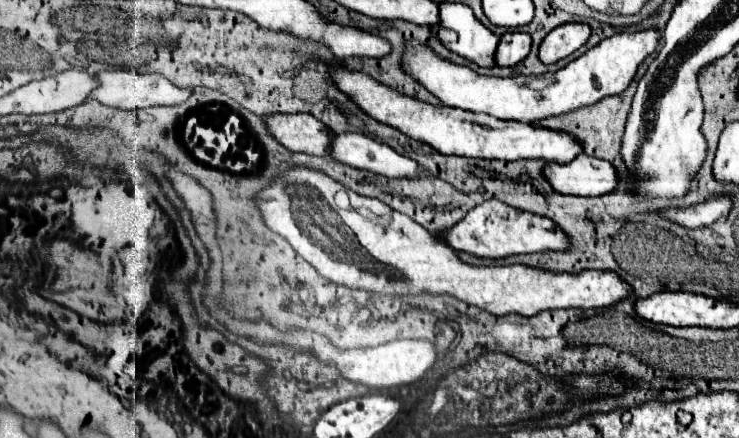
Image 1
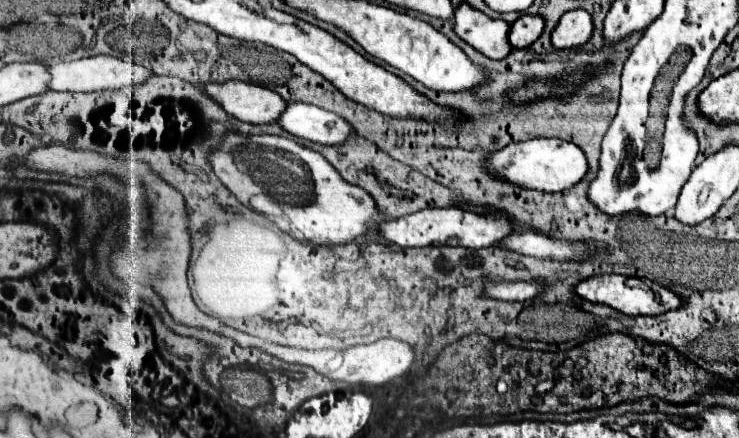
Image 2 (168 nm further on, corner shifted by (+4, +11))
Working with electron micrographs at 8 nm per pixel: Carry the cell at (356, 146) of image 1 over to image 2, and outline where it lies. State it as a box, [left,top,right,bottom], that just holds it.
[276,102,352,144]

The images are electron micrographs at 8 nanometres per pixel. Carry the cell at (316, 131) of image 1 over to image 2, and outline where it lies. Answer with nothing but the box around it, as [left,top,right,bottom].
[198,80,286,124]

